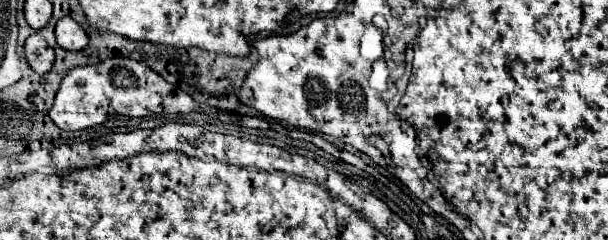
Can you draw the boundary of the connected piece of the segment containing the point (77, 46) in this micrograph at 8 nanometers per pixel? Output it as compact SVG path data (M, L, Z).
M71 17L59 19L59 23L55 27L55 35L57 35L59 47L63 47L67 51L81 51L89 43L89 37L83 31L83 27Z

